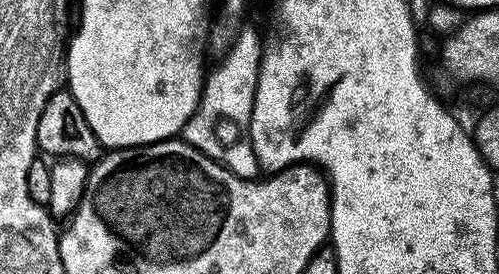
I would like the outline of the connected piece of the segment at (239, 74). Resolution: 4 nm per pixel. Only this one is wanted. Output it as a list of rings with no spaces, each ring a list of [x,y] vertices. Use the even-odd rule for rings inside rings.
[[[231,45],[225,51],[223,58],[226,59],[212,74],[205,75],[202,101],[182,130],[181,137],[202,154],[217,158],[236,176],[254,180],[259,177],[260,167],[251,144],[249,126],[255,102],[255,90],[258,87],[258,68],[262,64],[263,47],[238,45]]]

